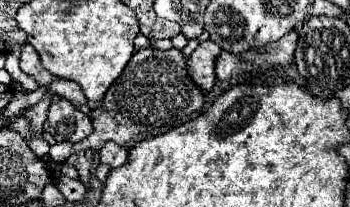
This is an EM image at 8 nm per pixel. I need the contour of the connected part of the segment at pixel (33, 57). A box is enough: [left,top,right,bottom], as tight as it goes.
[21,44,53,86]

